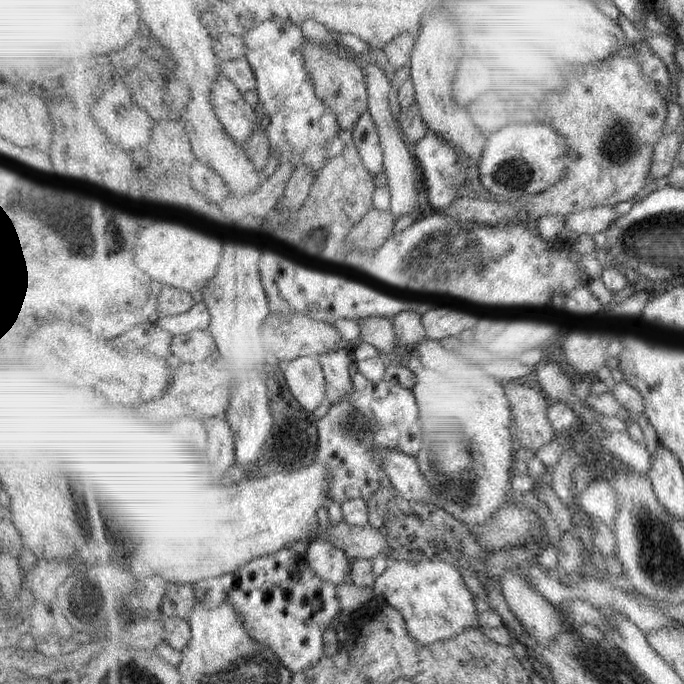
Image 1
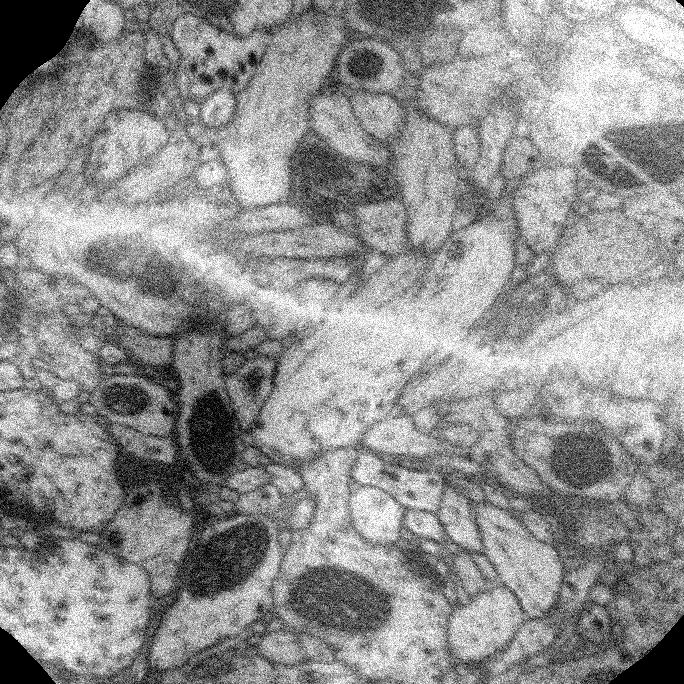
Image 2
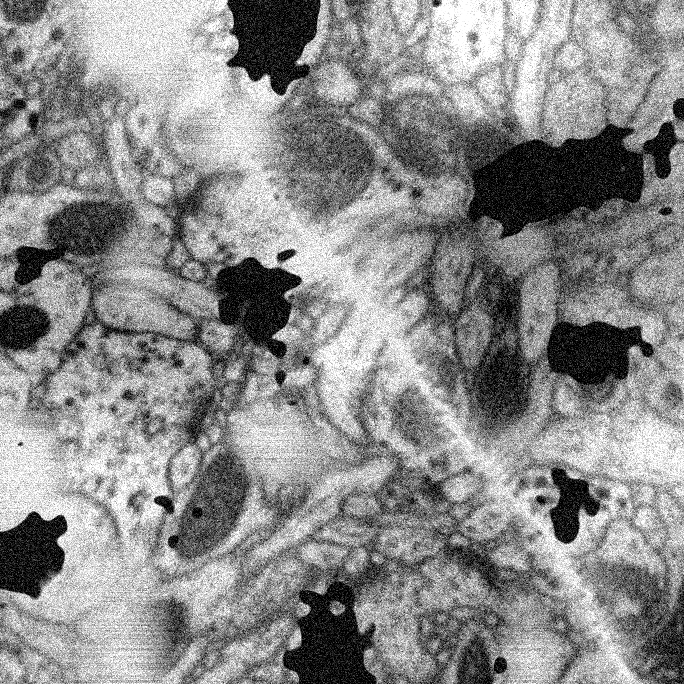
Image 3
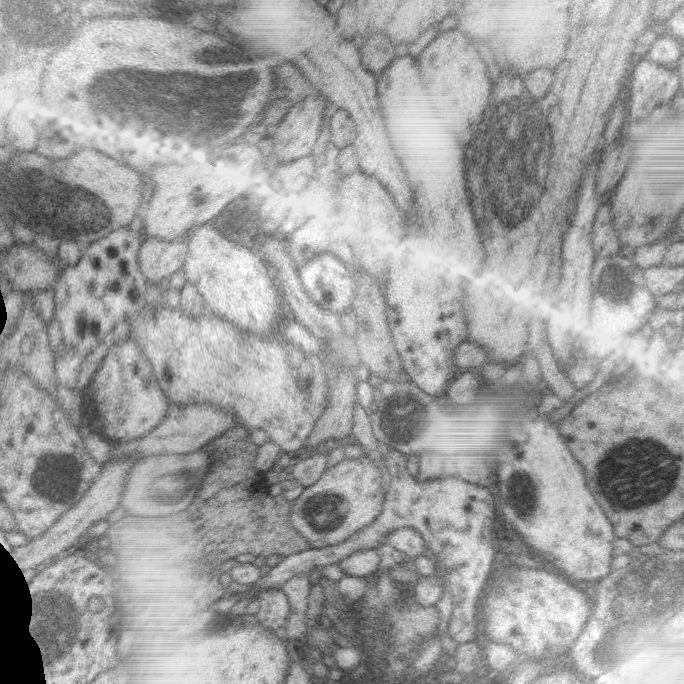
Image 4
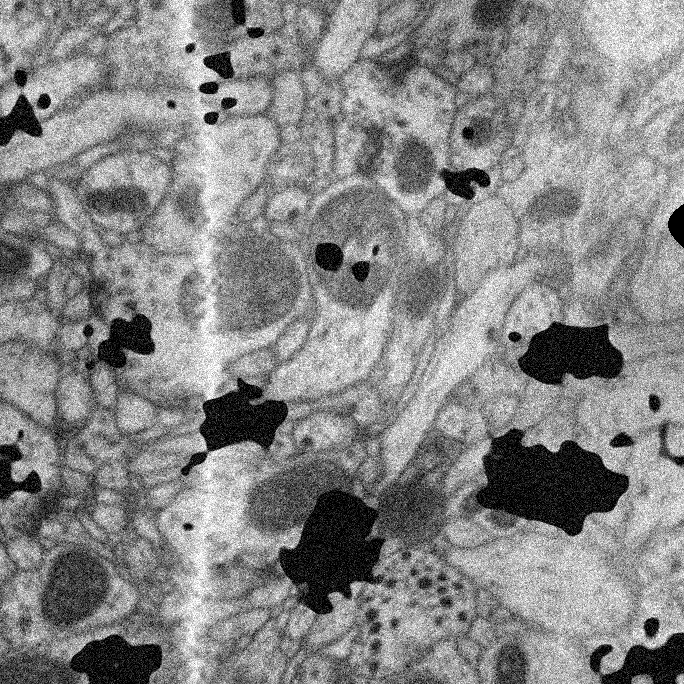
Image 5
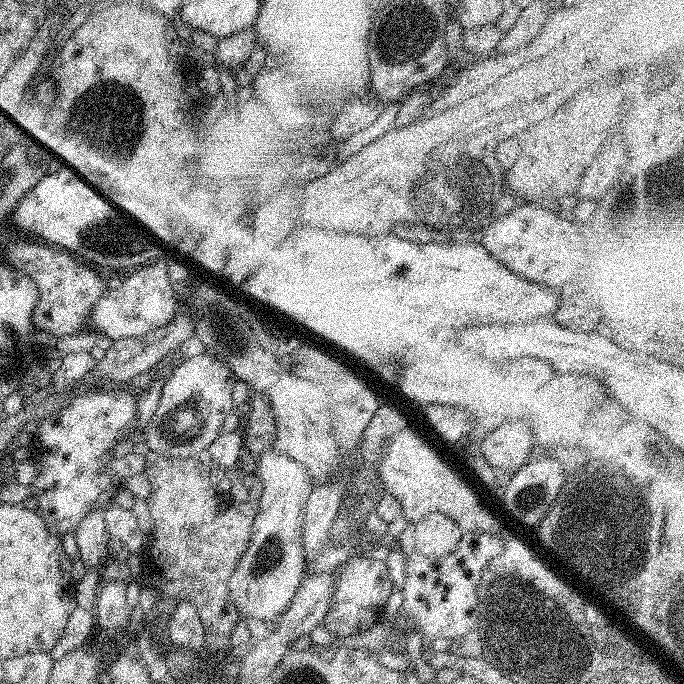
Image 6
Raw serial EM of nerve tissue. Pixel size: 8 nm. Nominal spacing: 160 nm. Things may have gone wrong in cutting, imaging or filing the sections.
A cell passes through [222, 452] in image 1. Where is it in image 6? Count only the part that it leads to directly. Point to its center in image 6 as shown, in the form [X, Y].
[509, 446]

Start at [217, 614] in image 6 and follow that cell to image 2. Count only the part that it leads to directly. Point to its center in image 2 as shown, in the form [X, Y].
[65, 358]

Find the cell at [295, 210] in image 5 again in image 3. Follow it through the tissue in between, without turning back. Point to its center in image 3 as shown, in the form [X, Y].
[334, 81]

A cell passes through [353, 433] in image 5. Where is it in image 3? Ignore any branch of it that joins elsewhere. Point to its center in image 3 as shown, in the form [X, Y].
[414, 307]

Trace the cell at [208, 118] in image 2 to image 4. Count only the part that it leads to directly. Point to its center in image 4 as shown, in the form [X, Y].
[157, 258]

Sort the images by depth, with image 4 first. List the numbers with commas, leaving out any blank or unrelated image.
4, 6, 2, 1, 3, 5

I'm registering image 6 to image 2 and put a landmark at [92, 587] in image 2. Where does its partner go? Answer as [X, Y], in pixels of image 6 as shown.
[10, 323]

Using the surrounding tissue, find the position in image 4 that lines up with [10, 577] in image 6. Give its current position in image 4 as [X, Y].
[218, 682]

